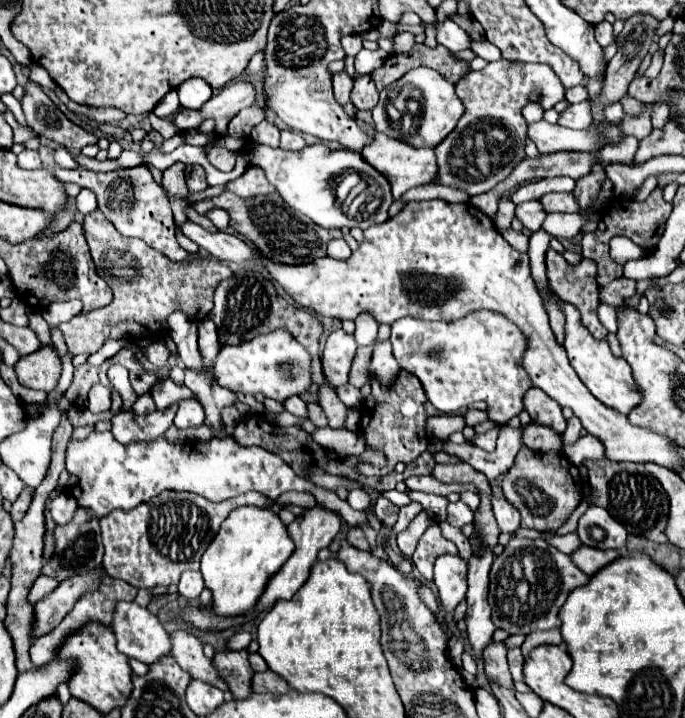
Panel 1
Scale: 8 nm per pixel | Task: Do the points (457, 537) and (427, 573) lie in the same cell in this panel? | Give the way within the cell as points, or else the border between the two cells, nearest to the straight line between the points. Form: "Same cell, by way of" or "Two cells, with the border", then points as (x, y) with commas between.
Two cells, with the border (438, 523), (442, 532), (442, 536), (446, 538), (446, 540), (450, 540), (450, 542), (453, 542), (457, 546), (458, 554)

